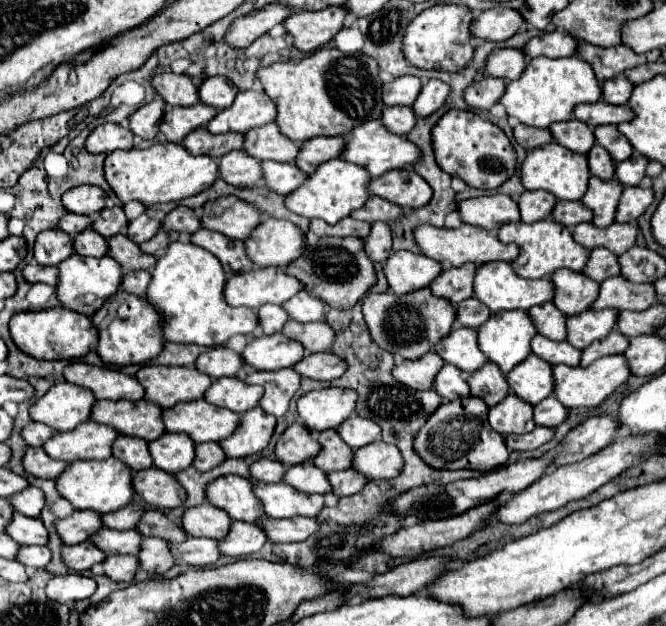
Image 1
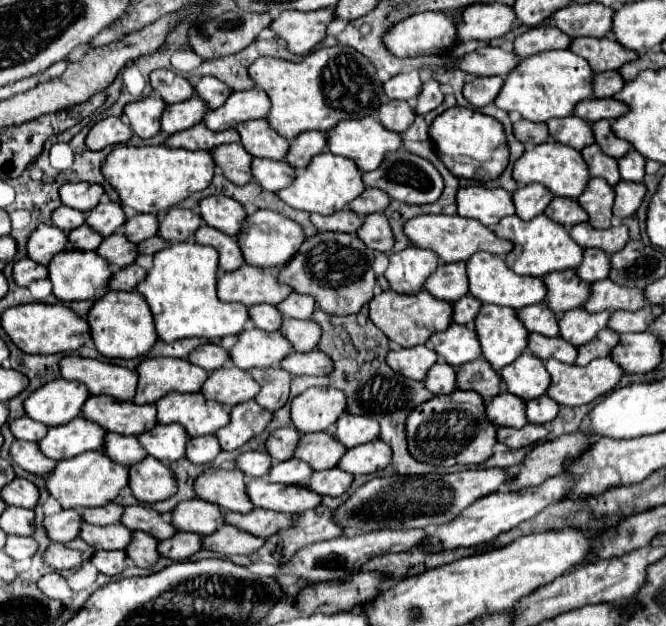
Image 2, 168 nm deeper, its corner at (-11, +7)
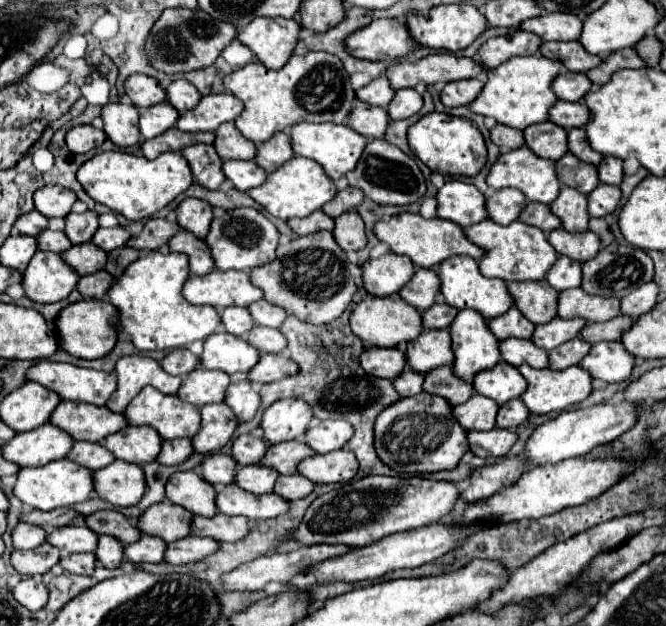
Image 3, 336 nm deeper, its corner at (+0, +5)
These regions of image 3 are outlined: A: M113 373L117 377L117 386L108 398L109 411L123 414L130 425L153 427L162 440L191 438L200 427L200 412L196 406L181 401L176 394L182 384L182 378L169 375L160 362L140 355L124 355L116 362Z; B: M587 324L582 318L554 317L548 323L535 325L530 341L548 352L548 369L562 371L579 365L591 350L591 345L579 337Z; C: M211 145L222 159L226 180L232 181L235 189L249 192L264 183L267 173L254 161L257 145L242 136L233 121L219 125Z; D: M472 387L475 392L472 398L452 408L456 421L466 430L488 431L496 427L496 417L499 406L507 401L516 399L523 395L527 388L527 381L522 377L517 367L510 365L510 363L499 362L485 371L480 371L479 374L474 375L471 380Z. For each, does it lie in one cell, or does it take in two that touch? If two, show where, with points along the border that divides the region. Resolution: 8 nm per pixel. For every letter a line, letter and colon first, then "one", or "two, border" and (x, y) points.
A: two, border (175, 394), (164, 393), (151, 385), (144, 386), (123, 409), (123, 413)
B: two, border (578, 336), (563, 342), (548, 352)
C: two, border (253, 160), (228, 159), (222, 161)
D: two, border (475, 392), (491, 398), (498, 406)

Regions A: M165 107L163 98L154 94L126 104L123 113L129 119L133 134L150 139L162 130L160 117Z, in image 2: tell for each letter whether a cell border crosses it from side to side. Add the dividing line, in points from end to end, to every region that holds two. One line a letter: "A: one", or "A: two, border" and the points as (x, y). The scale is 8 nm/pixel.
A: one

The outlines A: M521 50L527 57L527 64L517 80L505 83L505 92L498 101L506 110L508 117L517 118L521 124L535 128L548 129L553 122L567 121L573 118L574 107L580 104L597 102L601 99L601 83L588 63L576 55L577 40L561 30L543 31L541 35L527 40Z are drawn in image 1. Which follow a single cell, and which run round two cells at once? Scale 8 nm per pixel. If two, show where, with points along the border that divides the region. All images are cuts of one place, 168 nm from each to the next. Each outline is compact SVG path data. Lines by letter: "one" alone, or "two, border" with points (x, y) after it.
A: two, border (574, 55), (564, 57), (540, 55), (527, 59)

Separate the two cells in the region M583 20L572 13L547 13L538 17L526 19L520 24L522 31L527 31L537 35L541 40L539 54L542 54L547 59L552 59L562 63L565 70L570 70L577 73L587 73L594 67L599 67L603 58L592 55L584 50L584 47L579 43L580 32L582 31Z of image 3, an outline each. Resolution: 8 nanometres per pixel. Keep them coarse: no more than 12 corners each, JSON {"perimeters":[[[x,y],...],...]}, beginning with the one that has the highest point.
{"perimeters":[[[572,13],[526,19],[522,31],[541,42],[577,41],[583,20]],[[579,40],[541,42],[539,54],[584,74],[603,58]]]}

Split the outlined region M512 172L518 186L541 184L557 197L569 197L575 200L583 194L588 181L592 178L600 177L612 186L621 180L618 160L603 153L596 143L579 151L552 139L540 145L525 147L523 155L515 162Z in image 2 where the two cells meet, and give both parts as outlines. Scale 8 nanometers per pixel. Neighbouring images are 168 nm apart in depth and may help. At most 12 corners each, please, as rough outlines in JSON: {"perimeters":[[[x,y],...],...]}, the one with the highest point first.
{"perimeters":[[[552,139],[525,147],[518,186],[575,200],[588,181],[581,151]],[[596,143],[581,153],[592,178],[612,186],[621,180],[618,160]]]}

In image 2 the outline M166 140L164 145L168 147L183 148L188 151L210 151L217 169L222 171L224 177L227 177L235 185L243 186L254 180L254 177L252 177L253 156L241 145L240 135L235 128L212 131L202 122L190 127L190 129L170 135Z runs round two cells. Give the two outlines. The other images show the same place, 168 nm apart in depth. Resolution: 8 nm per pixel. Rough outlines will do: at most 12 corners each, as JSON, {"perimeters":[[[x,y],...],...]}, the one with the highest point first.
{"perimeters":[[[197,123],[170,135],[164,145],[212,151],[239,143],[237,129],[212,131]],[[241,142],[210,153],[217,169],[235,185],[252,177],[253,156]]]}

